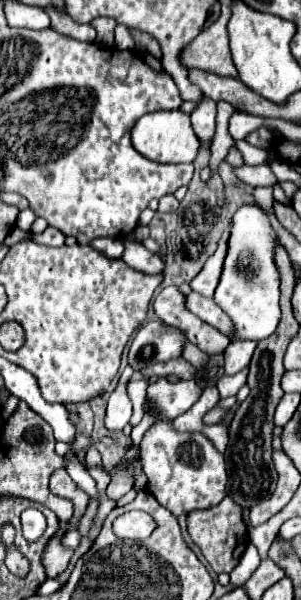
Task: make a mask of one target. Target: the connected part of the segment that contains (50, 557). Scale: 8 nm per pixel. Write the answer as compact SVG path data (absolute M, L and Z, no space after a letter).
M52 538L44 551L42 559L42 563L46 567L46 575L48 577L58 577L68 567L73 553L73 549L63 546L62 538Z

